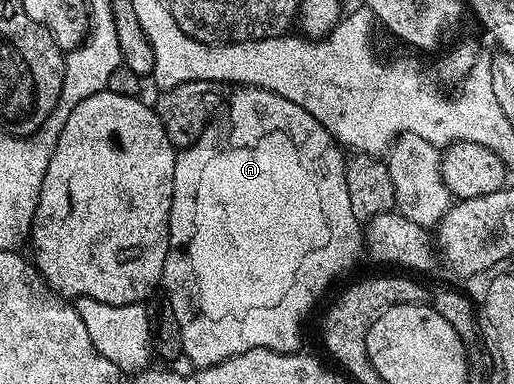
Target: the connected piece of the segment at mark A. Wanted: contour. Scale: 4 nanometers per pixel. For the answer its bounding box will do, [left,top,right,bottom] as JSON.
[161,88,363,368]

